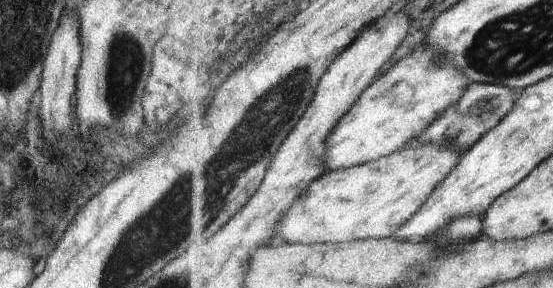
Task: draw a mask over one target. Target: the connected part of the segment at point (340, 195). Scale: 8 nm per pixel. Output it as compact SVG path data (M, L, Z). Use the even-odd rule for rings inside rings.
M417 143L358 167L327 170L292 204L281 219L275 238L304 245L389 239L416 215L464 154L451 145Z

